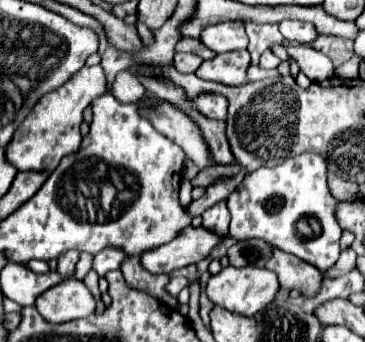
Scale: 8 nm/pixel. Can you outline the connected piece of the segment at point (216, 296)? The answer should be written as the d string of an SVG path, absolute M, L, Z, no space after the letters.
M226 266L222 268L218 274L210 276L208 286L206 286L206 296L214 306L222 306L234 314L242 314L242 316L254 316L256 312L260 312L262 308L266 308L266 304L270 304L274 300L274 294L278 292L278 280L276 274L272 274L266 268L258 268L258 266L244 266L244 268L234 268L234 266Z

